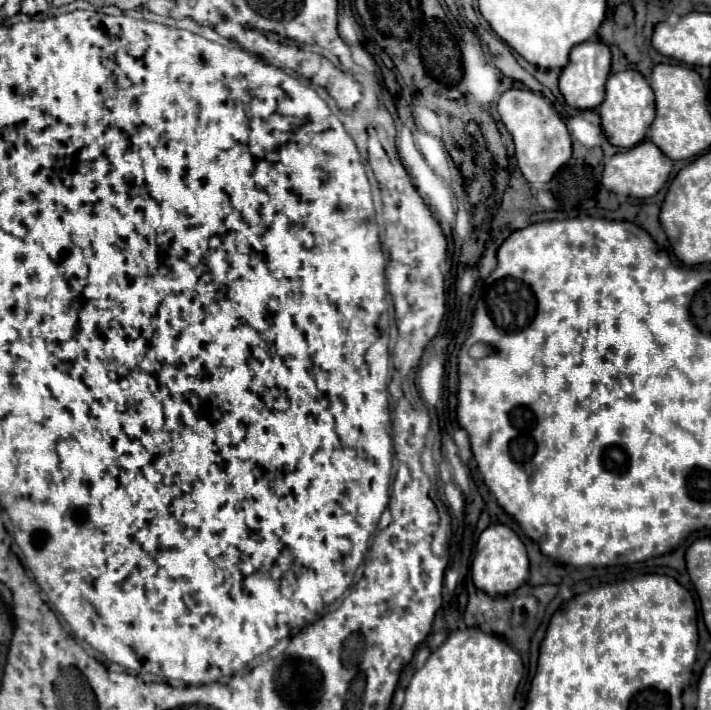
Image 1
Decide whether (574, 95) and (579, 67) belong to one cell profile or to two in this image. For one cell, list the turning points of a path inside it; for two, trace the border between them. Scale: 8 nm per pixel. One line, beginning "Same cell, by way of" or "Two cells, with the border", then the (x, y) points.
Same cell, by way of (581, 81)

